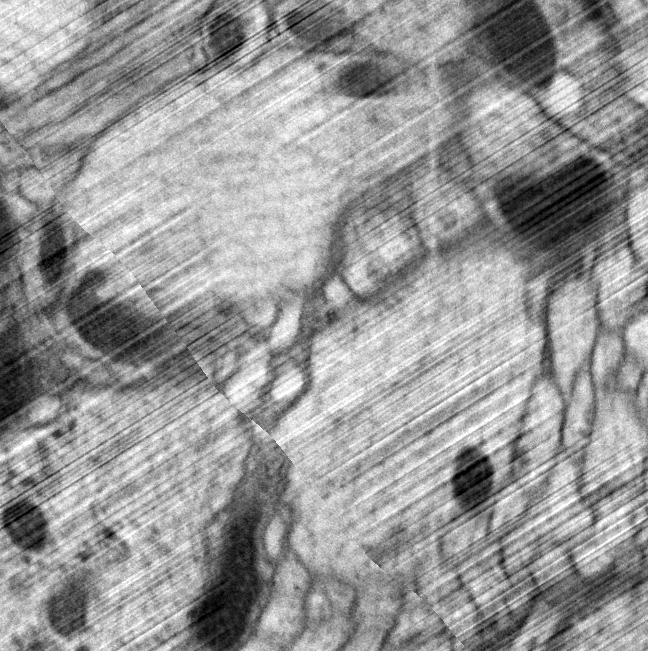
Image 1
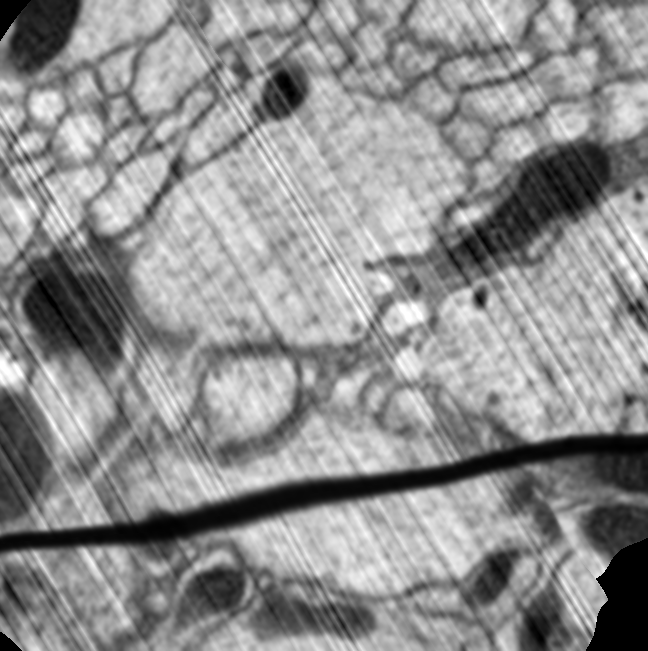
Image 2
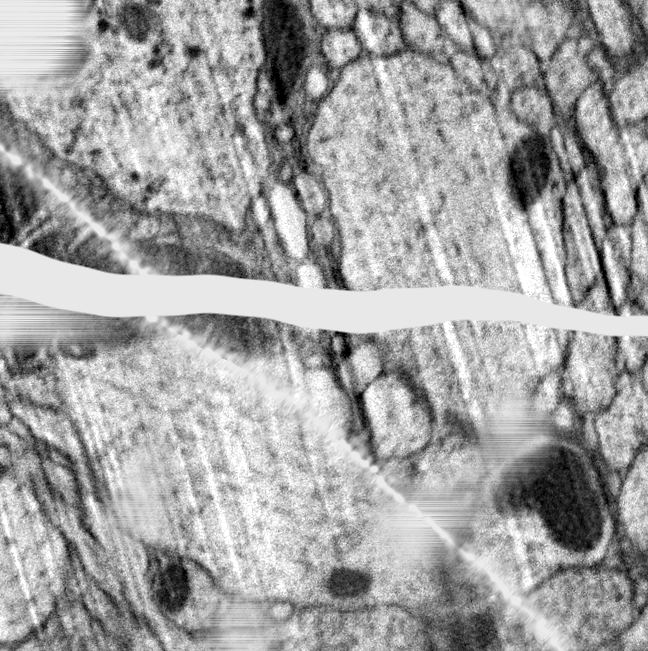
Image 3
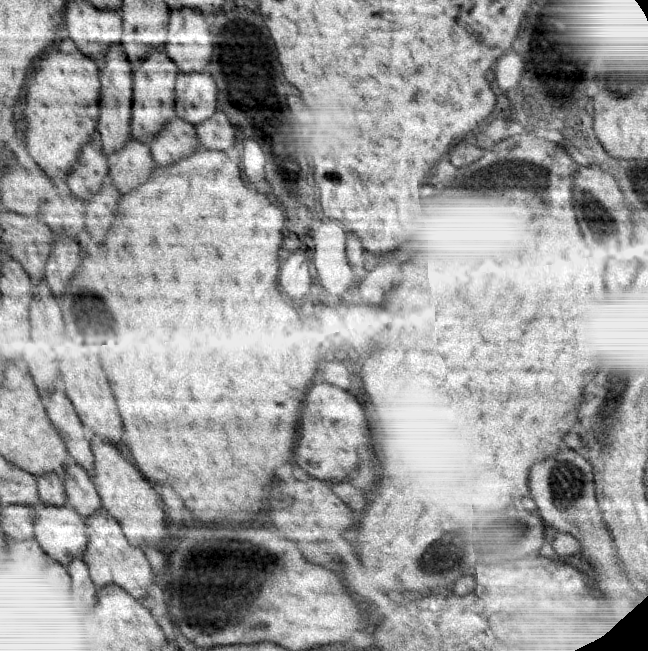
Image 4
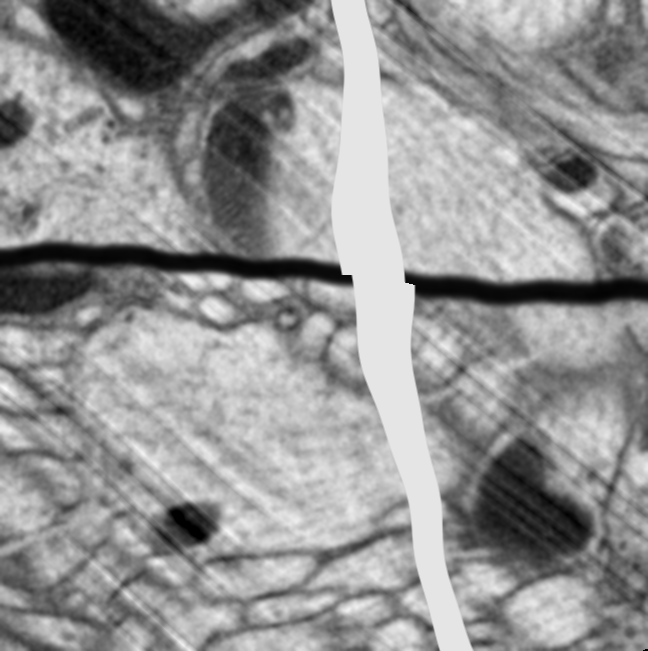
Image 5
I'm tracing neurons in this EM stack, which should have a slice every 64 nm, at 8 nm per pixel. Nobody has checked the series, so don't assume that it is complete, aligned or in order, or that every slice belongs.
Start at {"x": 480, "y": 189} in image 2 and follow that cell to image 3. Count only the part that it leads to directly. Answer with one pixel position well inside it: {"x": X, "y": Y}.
{"x": 340, "y": 48}

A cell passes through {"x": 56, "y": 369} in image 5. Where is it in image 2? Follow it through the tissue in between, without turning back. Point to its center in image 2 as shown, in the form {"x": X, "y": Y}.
{"x": 470, "y": 137}

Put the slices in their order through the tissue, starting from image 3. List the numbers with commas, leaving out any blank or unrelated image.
3, 5, 1, 4, 2

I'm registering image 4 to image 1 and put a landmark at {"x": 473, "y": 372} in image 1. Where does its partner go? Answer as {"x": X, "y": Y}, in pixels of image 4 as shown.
{"x": 173, "y": 392}

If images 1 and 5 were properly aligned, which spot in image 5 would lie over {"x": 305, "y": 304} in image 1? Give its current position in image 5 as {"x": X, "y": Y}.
{"x": 299, "y": 297}

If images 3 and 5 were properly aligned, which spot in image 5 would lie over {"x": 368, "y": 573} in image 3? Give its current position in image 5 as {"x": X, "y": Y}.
{"x": 592, "y": 311}

